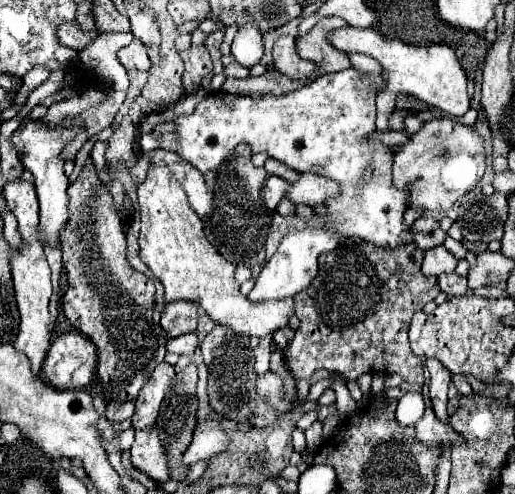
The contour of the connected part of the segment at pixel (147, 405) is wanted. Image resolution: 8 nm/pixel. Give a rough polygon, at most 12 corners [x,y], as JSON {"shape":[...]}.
{"shape":[[160,363],[136,399],[132,427],[154,427],[174,367]]}

